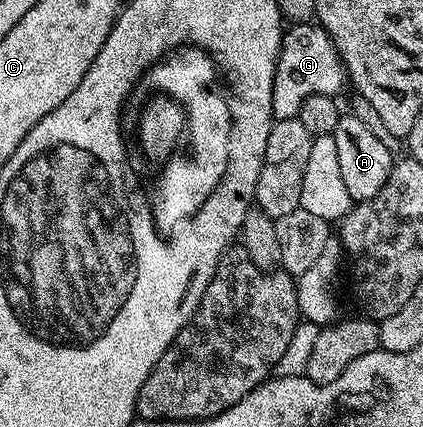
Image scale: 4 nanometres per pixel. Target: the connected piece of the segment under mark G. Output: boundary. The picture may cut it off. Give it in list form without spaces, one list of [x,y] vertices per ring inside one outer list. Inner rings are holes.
[[[303,20],[286,31],[283,35],[279,63],[273,84],[274,117],[298,118],[301,104],[310,94],[338,95],[343,82],[348,81],[347,71],[339,59],[337,48],[323,27],[311,20]]]

